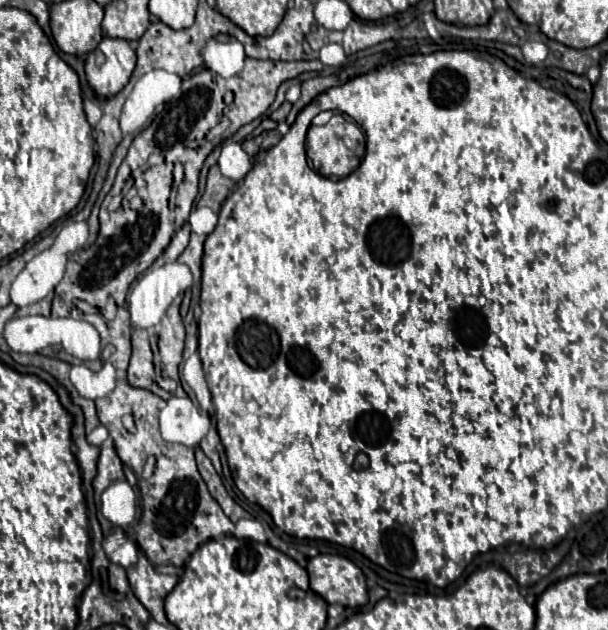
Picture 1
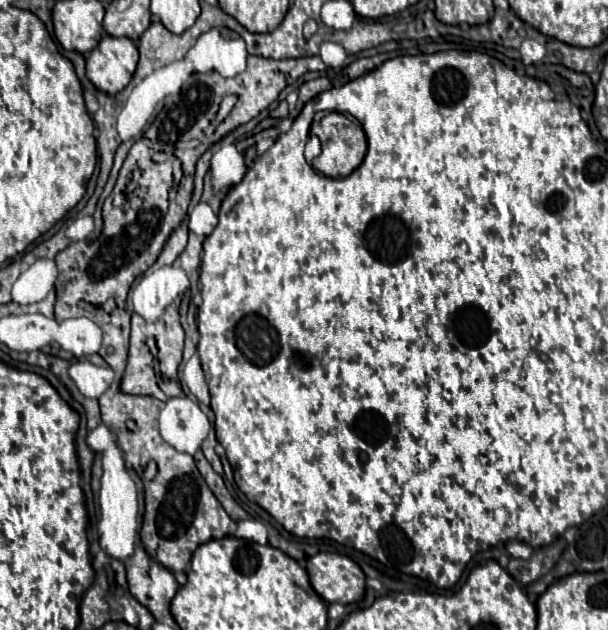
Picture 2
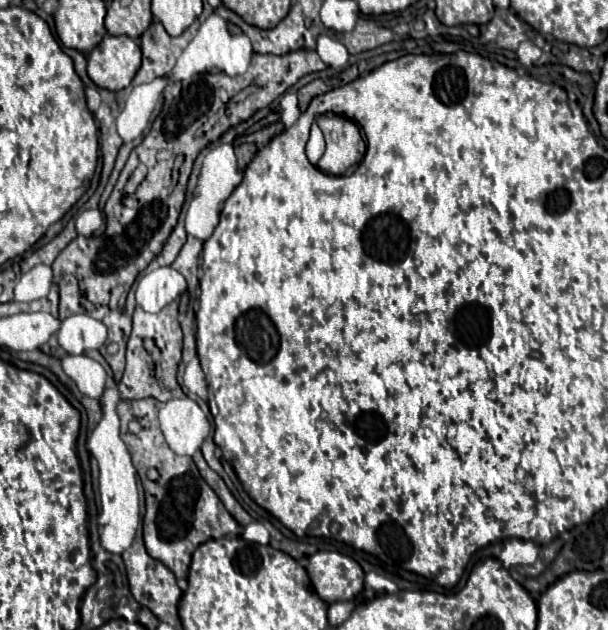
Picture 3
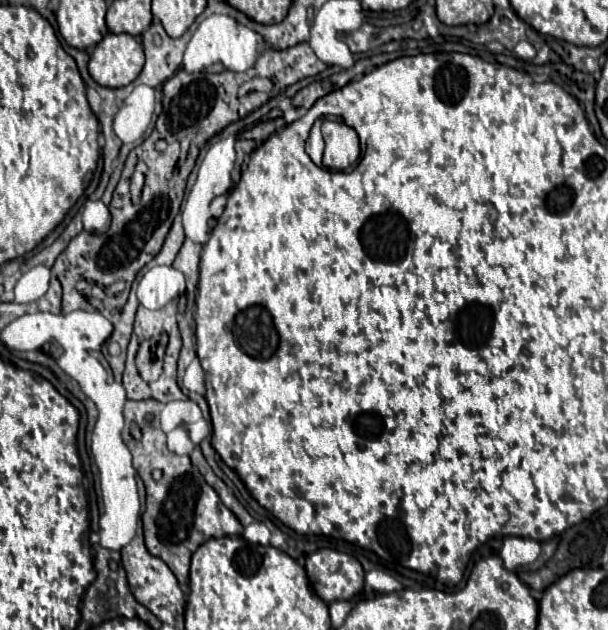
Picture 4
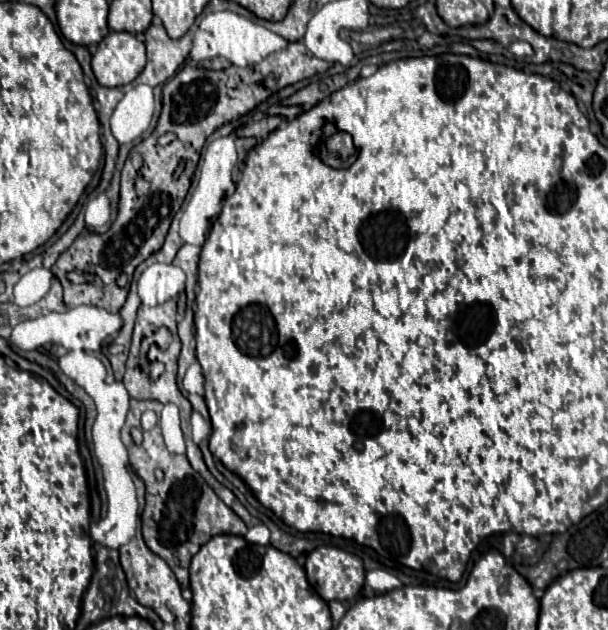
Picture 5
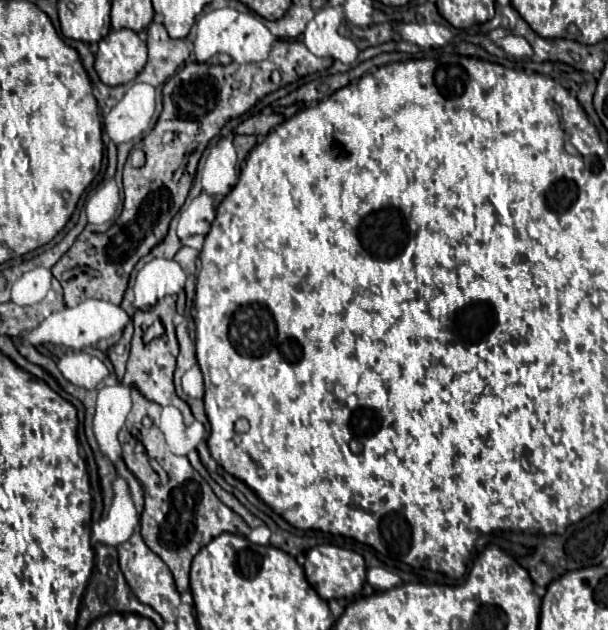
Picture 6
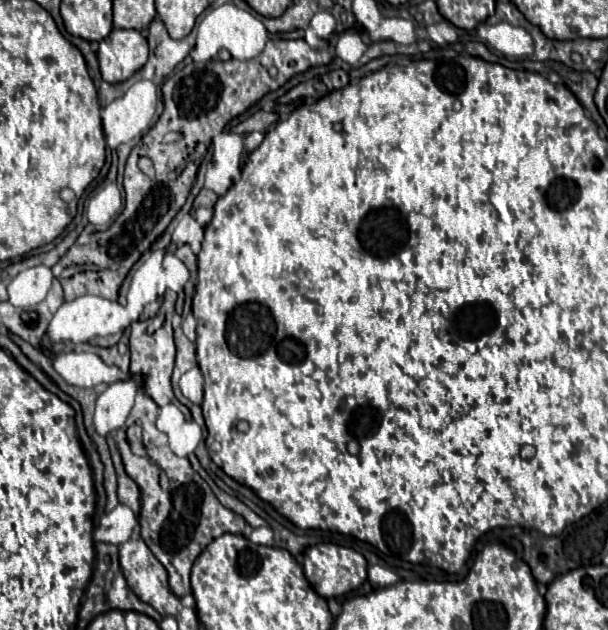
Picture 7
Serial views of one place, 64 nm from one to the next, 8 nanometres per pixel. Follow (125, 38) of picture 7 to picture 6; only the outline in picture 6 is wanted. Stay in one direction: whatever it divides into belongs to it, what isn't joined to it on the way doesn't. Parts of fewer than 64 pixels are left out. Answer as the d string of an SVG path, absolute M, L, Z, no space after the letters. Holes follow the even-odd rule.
M110 30L96 52L96 72L108 86L126 84L136 78L148 58L146 42L134 30Z

